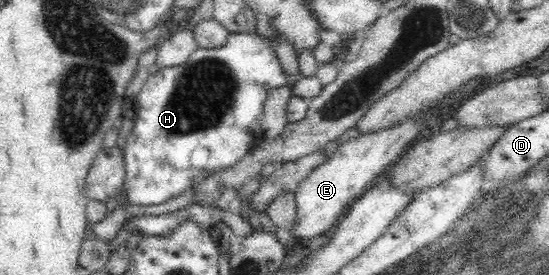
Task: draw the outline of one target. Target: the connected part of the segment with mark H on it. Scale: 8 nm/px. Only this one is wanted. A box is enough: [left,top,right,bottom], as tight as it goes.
[124,33,288,206]

